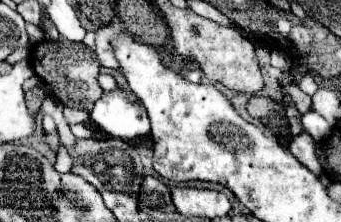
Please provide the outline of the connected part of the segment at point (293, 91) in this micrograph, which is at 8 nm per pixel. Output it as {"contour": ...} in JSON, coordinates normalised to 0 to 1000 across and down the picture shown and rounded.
{"contour":[[[862,374],[842,387],[842,414],[859,446],[874,500],[883,514],[894,514],[912,491],[912,437],[894,423],[883,401]]]}

